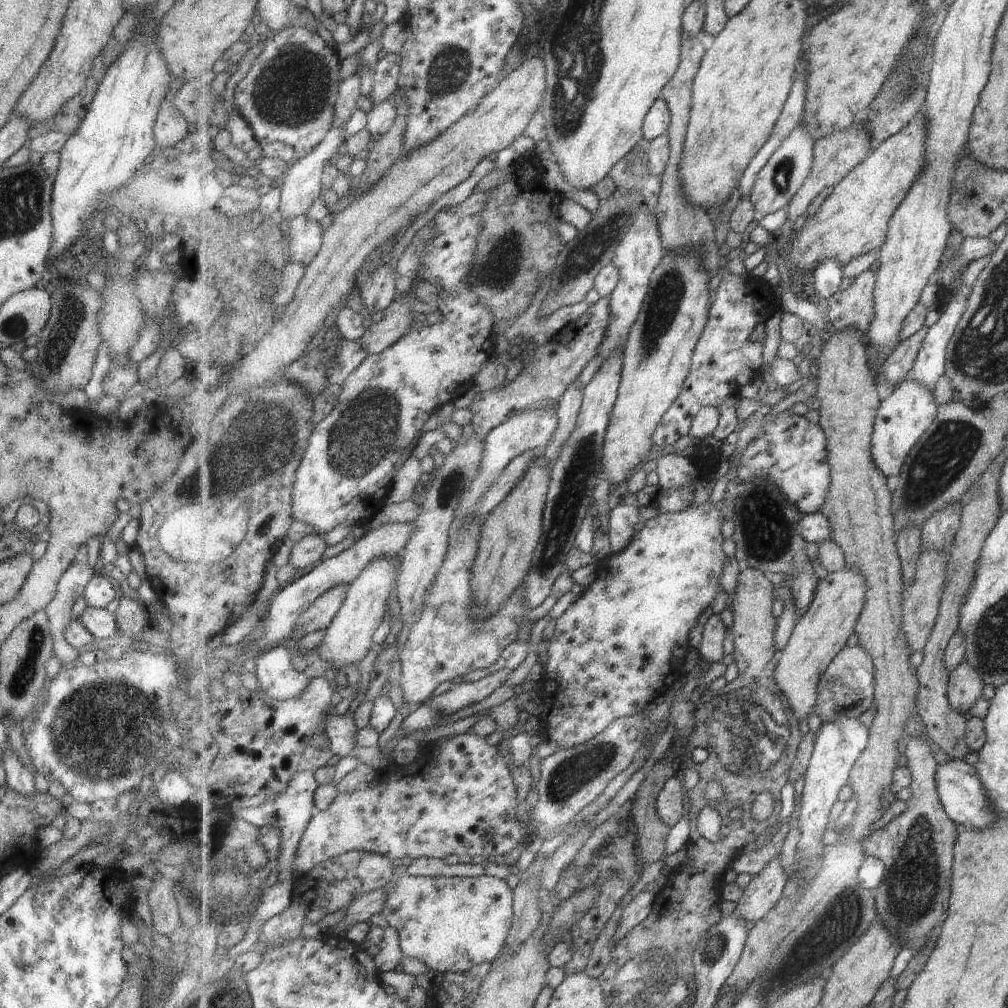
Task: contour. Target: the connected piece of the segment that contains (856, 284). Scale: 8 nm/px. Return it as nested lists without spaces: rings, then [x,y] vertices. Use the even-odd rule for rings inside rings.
[[[865,271],[845,290],[838,290],[829,300],[829,324],[835,331],[856,327],[867,334],[875,316],[876,273]]]

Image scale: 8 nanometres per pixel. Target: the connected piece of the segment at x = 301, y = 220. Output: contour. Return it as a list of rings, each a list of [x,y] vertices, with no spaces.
[[[303,215],[290,222],[288,237],[292,262],[308,267],[322,249],[324,231],[317,221]]]

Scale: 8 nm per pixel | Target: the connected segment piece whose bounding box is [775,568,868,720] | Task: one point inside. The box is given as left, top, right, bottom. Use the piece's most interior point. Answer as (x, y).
(821, 633)

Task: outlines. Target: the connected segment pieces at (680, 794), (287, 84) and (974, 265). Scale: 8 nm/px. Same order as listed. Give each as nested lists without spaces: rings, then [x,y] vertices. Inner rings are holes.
[[[671,776],[658,796],[656,809],[665,825],[675,826],[685,814],[686,791],[683,783]]]
[[[305,27],[283,29],[267,39],[244,79],[230,89],[229,98],[232,98],[233,106],[237,106],[261,145],[271,142],[289,144],[294,150],[294,160],[304,159],[325,140],[327,133],[334,126],[336,102],[340,96],[342,82],[342,63],[336,49],[327,46],[319,32]]]
[[[988,256],[985,259],[977,259],[969,264],[968,269],[964,272],[962,286],[957,290],[954,299],[947,304],[940,318],[928,330],[926,339],[923,340],[921,350],[914,367],[912,368],[911,378],[918,383],[923,383],[930,391],[937,388],[939,380],[946,374],[946,354],[951,338],[957,330],[957,325],[968,307],[968,298],[973,290],[972,286],[977,282],[979,275],[988,264]]]

